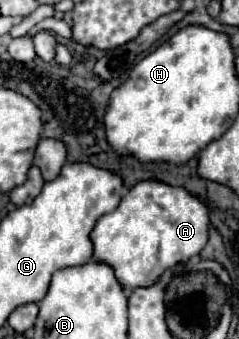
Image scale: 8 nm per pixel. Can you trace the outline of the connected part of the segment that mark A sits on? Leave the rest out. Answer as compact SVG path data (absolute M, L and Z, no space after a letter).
M143 181L121 199L113 213L103 215L93 227L93 259L109 265L121 287L133 291L137 287L155 285L165 269L199 255L207 243L207 235L207 207L197 197L187 193L183 187Z

